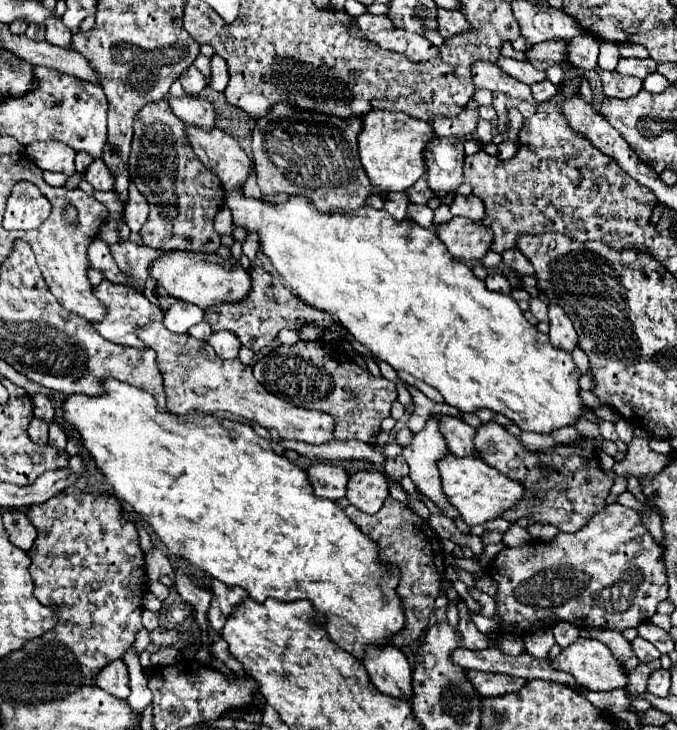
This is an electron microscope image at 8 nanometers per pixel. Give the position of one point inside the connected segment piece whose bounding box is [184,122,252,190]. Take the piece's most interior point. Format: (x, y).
(218, 151)

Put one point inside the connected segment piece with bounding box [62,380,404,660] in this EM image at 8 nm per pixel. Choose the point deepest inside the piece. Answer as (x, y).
(217, 495)

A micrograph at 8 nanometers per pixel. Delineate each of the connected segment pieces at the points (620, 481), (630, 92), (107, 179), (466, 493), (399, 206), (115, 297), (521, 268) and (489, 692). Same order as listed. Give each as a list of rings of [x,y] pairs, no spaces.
[[[604,470],[606,475],[614,480],[614,484],[611,487],[610,494],[618,496],[627,490],[627,481],[624,477],[619,477],[611,470]]]
[[[600,72],[604,94],[610,98],[630,98],[642,88],[642,80],[636,76],[622,76],[618,72]]]
[[[94,160],[86,172],[84,172],[84,180],[90,182],[96,190],[112,190],[114,188],[114,178],[108,170],[108,166],[102,160]]]
[[[448,454],[442,460],[438,460],[438,472],[442,478],[442,492],[470,526],[484,524],[492,518],[498,518],[506,508],[514,506],[524,494],[524,486],[520,482],[502,476],[500,472],[496,472],[496,468],[488,466],[478,456],[460,458]]]
[[[394,192],[388,194],[384,200],[384,208],[400,222],[406,216],[406,206],[408,206],[408,196],[406,192]]]
[[[102,280],[96,288],[94,288],[94,296],[106,306],[106,316],[100,322],[94,322],[94,330],[100,332],[102,338],[114,342],[114,344],[122,344],[122,346],[134,346],[134,348],[146,348],[144,342],[134,334],[136,326],[144,326],[152,320],[162,320],[162,310],[156,308],[148,298],[144,298],[144,294],[136,292],[130,286],[124,284],[110,284],[110,280]]]
[[[506,250],[502,254],[502,258],[504,258],[504,264],[510,270],[514,270],[516,274],[520,274],[520,276],[534,276],[534,268],[526,260],[526,256],[522,256],[522,252],[518,252],[518,250]]]
[[[468,670],[466,672],[468,680],[474,682],[478,694],[482,696],[502,696],[508,692],[516,692],[522,688],[522,684],[526,684],[526,680],[522,678],[512,678],[508,674],[486,674],[486,672],[476,672],[476,670]]]

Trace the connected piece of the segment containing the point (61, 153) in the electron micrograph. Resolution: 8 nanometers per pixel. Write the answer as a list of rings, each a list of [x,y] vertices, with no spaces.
[[[34,142],[26,146],[26,156],[42,170],[60,172],[64,176],[74,176],[74,150],[62,142]]]

